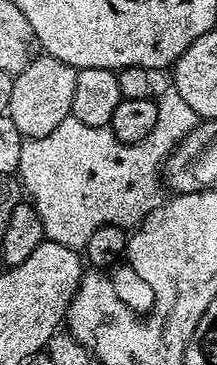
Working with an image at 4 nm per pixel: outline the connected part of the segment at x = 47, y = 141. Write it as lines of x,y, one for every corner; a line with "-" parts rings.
166,88
158,102
158,119
156,128
136,144
124,144
110,130
109,126
89,126
80,124
74,117
64,119
48,136
40,136
23,141
20,152
20,164
17,177
20,186
26,190
34,211
40,216
43,235
56,244
75,248
85,247
92,234
105,225
137,228
146,221
149,214
164,201
164,183
162,167
166,157
199,124
196,112
173,88

